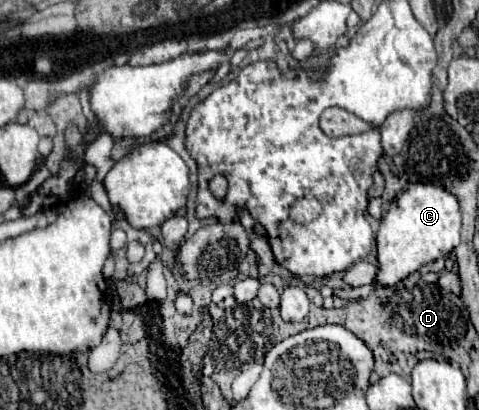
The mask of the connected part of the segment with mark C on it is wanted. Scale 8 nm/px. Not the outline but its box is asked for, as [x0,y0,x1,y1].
[375,183,461,285]

